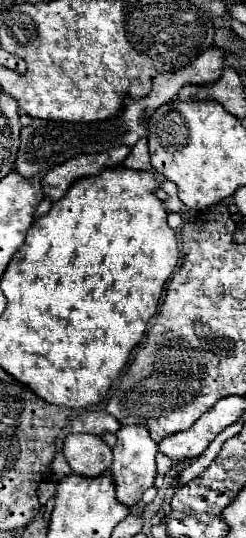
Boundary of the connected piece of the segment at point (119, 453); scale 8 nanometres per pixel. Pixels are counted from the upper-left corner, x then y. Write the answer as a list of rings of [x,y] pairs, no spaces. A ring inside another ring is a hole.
[[[123,425],[117,433],[117,447],[113,449],[113,465],[111,465],[111,475],[113,483],[117,489],[117,501],[133,507],[141,501],[143,491],[153,487],[155,481],[155,455],[157,455],[157,443],[149,437],[149,431],[143,425]]]

